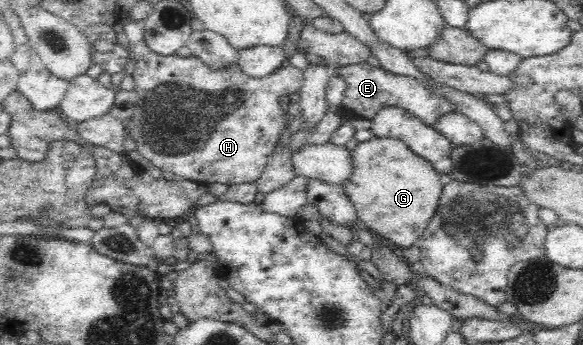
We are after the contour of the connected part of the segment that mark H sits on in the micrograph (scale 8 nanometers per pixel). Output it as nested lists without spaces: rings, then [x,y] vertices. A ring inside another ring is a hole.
[[[153,51],[139,58],[131,76],[139,101],[133,116],[126,121],[126,127],[128,137],[137,144],[138,153],[162,172],[204,185],[221,183],[232,186],[258,182],[268,161],[274,157],[274,151],[280,147],[280,137],[292,118],[287,108],[280,105],[280,97],[299,93],[303,84],[303,71],[288,63],[268,77],[252,79],[236,61],[214,69],[196,56],[165,56]]]

